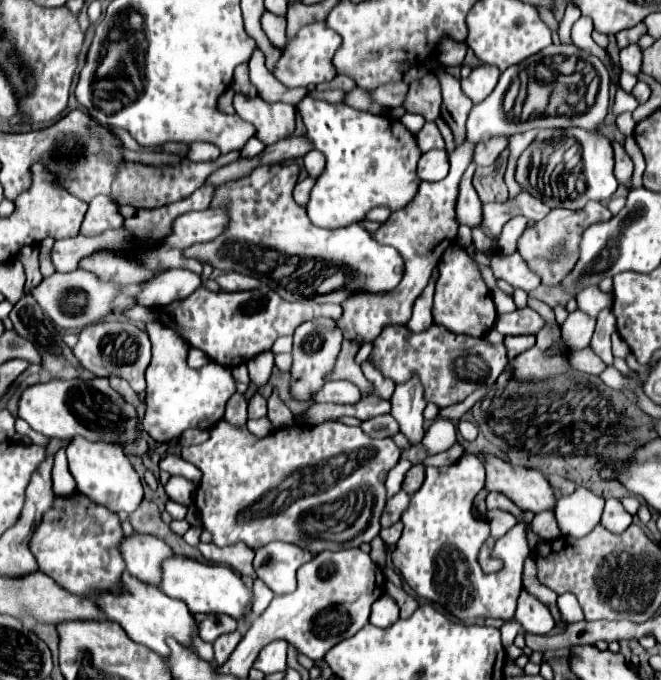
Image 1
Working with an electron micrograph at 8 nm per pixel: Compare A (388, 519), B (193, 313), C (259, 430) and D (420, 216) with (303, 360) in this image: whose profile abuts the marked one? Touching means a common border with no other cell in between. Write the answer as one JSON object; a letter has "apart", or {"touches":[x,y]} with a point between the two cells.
{"A":"apart","B":{"touches":[303,322]},"C":"apart","D":{"touches":[339,329]}}

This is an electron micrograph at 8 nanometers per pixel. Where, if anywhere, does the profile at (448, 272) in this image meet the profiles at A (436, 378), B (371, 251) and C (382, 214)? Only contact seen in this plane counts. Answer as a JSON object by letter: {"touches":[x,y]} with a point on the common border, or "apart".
{"A":{"touches":[456,332]},"B":"apart","C":"apart"}

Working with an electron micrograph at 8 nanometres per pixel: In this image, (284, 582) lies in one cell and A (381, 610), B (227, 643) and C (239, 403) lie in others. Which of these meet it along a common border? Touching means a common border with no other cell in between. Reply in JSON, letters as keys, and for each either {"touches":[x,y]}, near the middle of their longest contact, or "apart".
{"A":"apart","B":"apart","C":"apart"}

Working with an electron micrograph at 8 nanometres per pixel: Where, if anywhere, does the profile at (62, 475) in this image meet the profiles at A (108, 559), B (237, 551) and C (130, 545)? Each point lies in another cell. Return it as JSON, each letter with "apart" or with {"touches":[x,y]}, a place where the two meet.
{"A":{"touches":[66,493]},"B":"apart","C":"apart"}

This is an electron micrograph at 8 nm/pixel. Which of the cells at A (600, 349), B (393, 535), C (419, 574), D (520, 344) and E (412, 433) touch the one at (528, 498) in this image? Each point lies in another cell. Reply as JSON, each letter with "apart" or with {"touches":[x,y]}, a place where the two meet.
{"A":"apart","B":"apart","C":{"touches":[483,466]},"D":"apart","E":"apart"}

